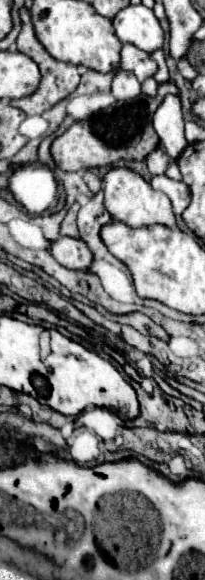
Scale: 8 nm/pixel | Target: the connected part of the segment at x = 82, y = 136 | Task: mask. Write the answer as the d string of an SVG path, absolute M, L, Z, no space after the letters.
M162 83L154 97L140 95L128 103L118 103L110 107L108 115L98 115L98 117L74 123L60 137L52 141L50 153L56 167L60 171L80 171L80 169L112 165L120 159L144 159L148 153L156 149L160 141L152 127L152 115L158 109L158 103L162 103L164 95L168 93L178 93L174 83Z

